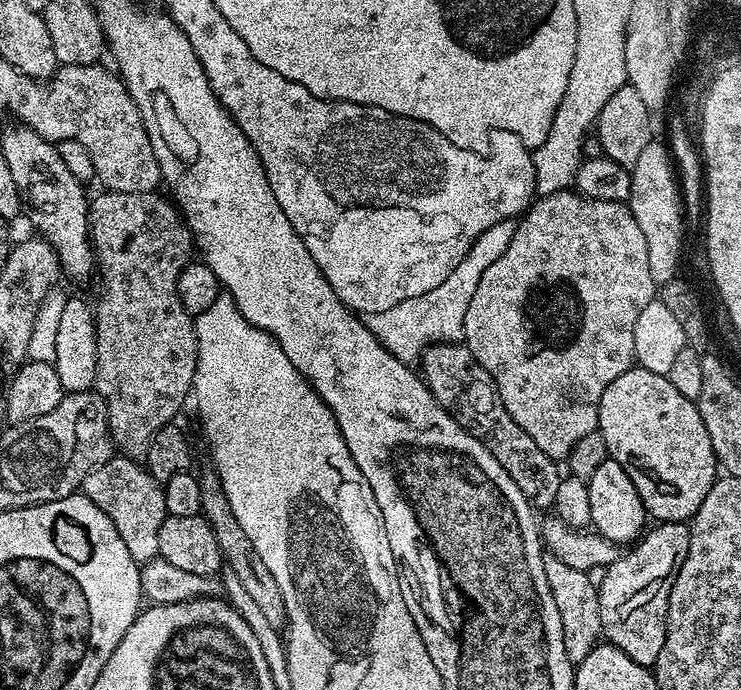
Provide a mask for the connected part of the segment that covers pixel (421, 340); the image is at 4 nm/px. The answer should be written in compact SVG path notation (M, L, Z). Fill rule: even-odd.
M515 219L503 220L490 230L483 232L474 242L471 252L442 282L442 286L434 286L434 290L427 293L428 308L426 302L419 296L418 298L406 298L402 312L394 314L392 318L410 318L410 320L392 320L392 324L386 322L366 322L370 334L390 350L403 364L412 366L423 356L425 348L431 344L455 344L464 339L464 323L466 322L466 309L470 307L470 298L474 298L474 290L478 290L478 281L482 279L482 274L506 254L506 246L510 246L510 238L514 238L514 230L517 221ZM424 302L424 308L422 308Z

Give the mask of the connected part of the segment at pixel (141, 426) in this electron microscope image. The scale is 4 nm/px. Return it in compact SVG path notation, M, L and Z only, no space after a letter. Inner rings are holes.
M107 190L101 191L101 196L91 197L88 205L88 234L91 236L91 248L95 253L95 267L98 269L98 276L100 272L100 297L94 300L94 315L96 317L96 382L94 390L104 400L104 409L108 415L108 434L112 438L112 442L115 451L119 455L127 456L129 460L137 462L143 461L147 457L148 451L150 450L150 442L154 438L154 434L158 430L162 430L167 424L173 423L177 418L176 415L180 412L180 407L184 404L184 399L189 399L190 393L192 392L192 379L196 373L196 363L198 362L198 342L196 341L196 325L194 318L189 312L182 306L182 298L178 294L178 278L184 273L185 268L188 267L190 261L194 256L194 237L192 231L188 229L188 224L184 220L184 217L179 208L176 207L175 203L167 195L160 196L159 191L154 192L109 192Z

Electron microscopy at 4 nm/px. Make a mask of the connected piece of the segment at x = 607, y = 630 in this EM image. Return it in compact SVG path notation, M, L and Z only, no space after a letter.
M660 522L652 527L609 568L603 569L601 576L604 577L598 580L603 639L646 669L651 669L658 654L662 654L662 642L666 642L670 590L690 550L690 527L687 523Z

